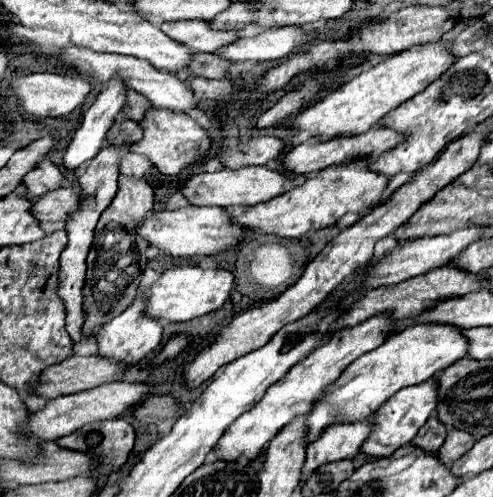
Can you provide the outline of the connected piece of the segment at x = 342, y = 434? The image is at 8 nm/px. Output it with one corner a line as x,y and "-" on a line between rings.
375,414
359,422
351,422
351,424
337,422
335,426
327,426
321,432
321,436
307,446
307,460
303,466
301,480
305,480
321,464
357,456
361,452
363,440
367,440
367,436
371,434
373,418

